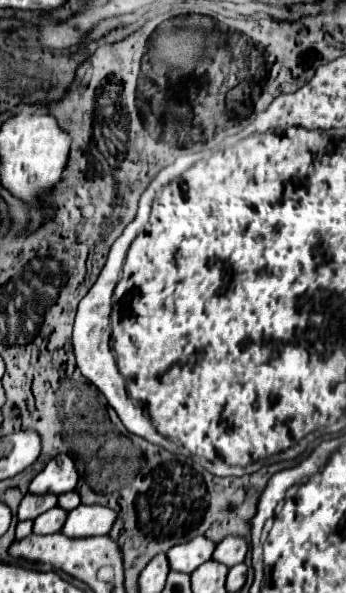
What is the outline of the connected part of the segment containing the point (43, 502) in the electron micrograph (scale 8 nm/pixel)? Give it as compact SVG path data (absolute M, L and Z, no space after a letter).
M26 494L18 506L18 520L34 520L38 518L42 512L54 508L58 502L58 498L54 494Z

